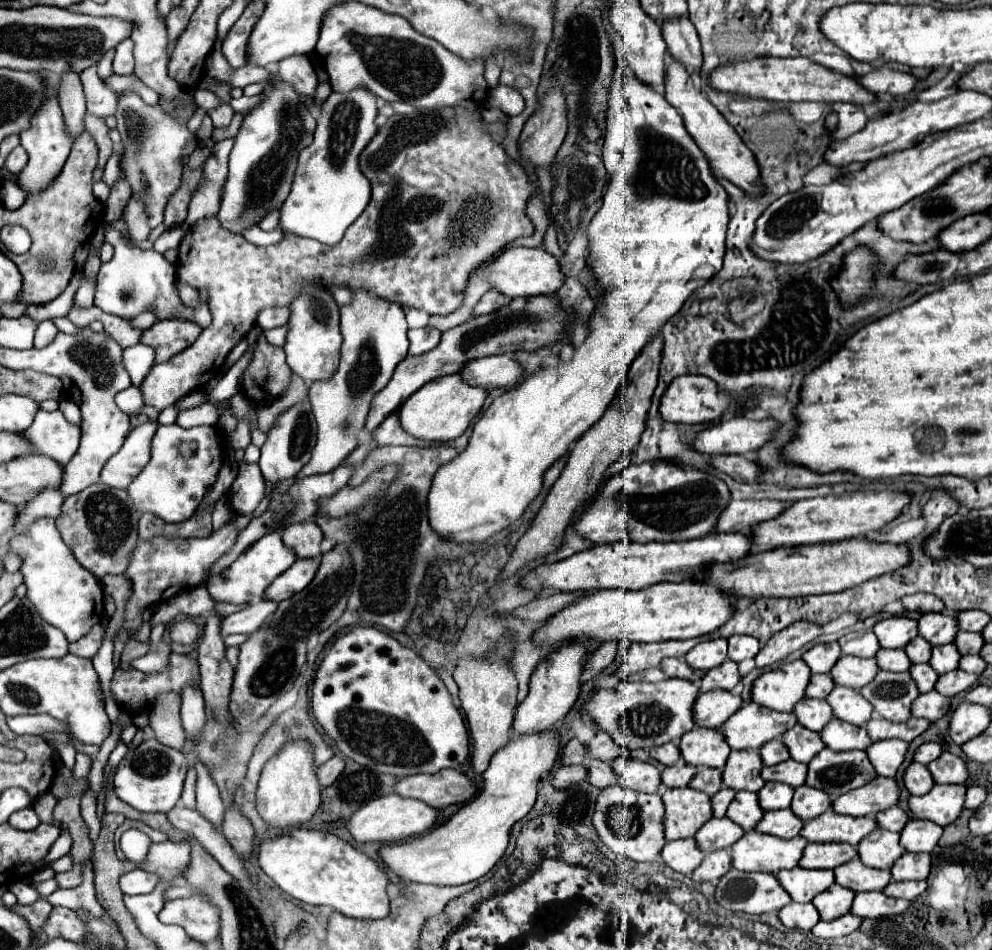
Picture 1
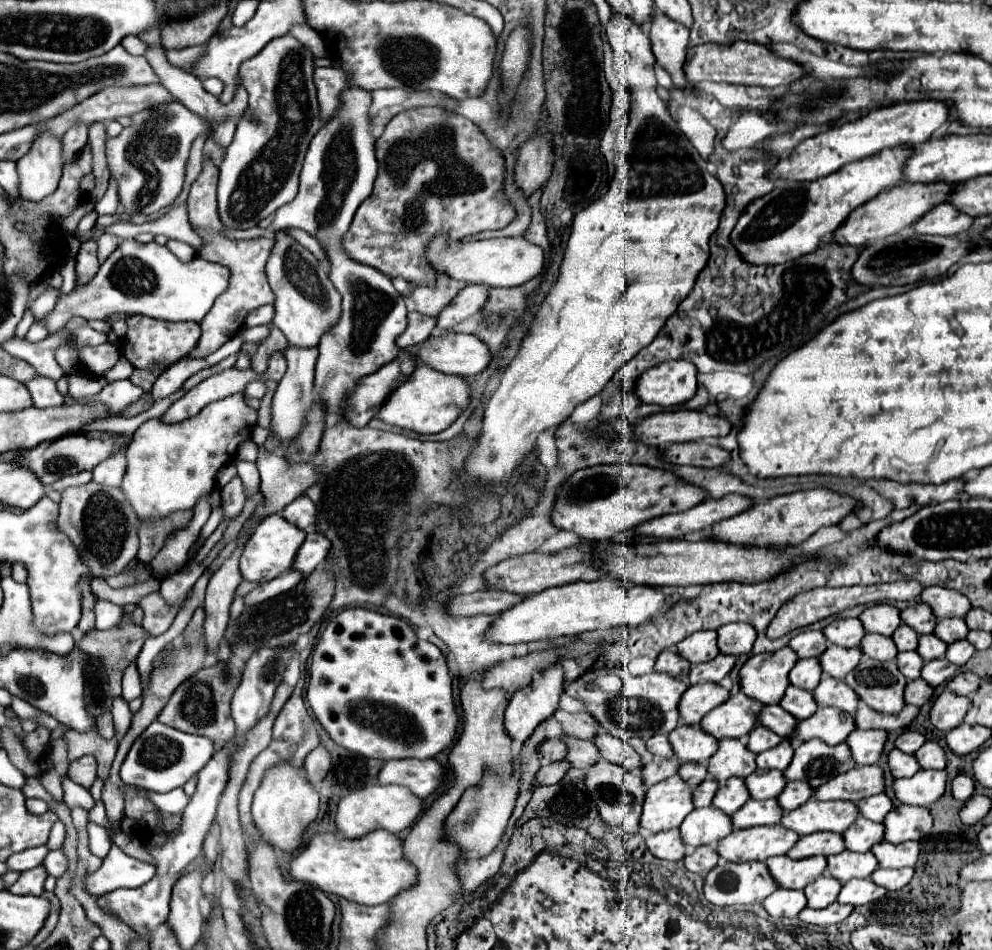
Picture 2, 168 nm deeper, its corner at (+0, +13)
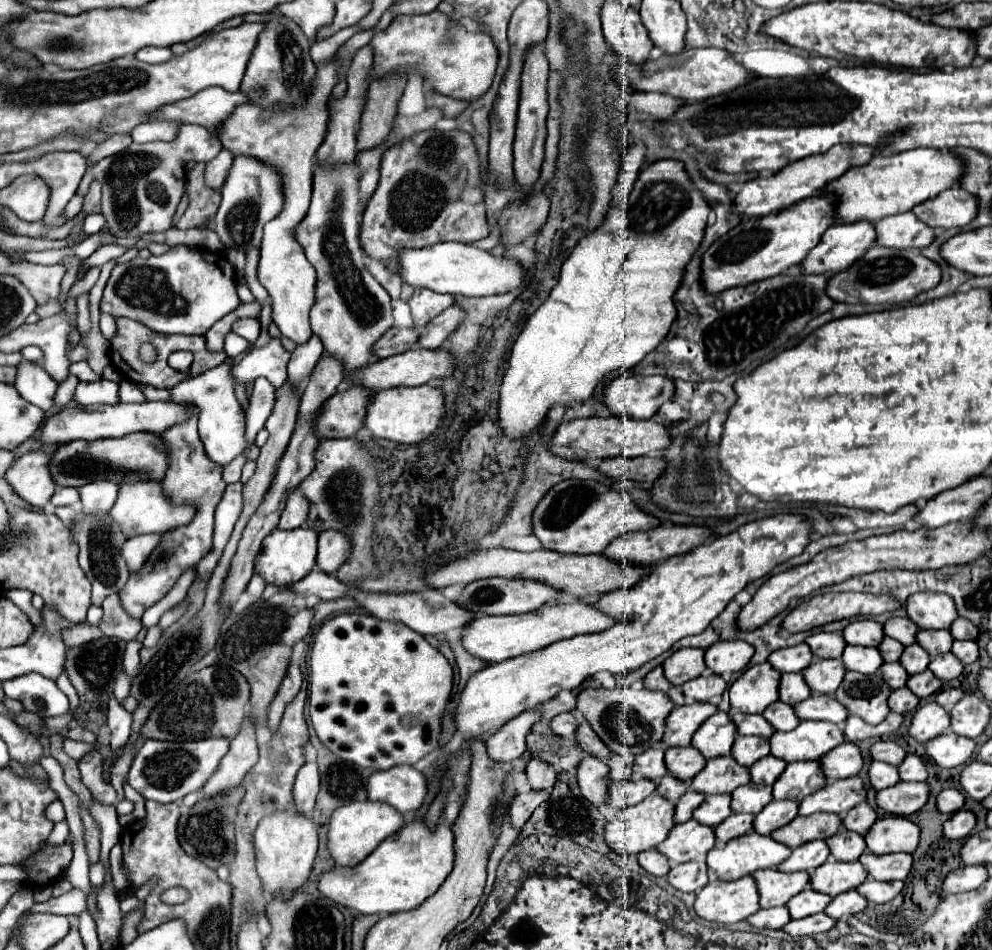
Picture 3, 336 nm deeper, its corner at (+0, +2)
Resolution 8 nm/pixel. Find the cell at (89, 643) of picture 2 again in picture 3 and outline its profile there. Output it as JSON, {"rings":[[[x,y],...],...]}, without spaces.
{"rings":[[[84,622],[84,624],[72,624],[72,626],[62,634],[62,638],[64,638],[64,644],[66,644],[68,648],[76,648],[76,646],[88,644],[90,640],[100,640],[100,638],[104,638],[104,634],[102,634],[100,628],[90,626],[88,622]]]}

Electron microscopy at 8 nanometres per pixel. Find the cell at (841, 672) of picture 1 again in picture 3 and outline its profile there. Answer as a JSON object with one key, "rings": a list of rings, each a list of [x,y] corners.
{"rings":[[[814,660],[806,670],[802,670],[808,686],[816,694],[834,694],[842,684],[846,666],[842,660]]]}

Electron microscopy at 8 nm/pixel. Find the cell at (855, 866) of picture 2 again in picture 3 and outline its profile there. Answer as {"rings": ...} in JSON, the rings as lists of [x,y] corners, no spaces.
{"rings":[[[828,860],[820,868],[814,870],[814,876],[810,878],[810,886],[818,892],[838,896],[842,892],[858,888],[868,878],[866,868],[862,868],[860,862],[838,862]]]}

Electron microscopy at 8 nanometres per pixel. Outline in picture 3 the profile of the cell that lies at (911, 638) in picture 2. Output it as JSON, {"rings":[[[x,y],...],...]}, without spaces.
{"rings":[[[884,638],[882,644],[878,646],[878,650],[880,650],[884,662],[898,662],[904,652],[904,646],[898,644],[898,640],[894,640],[894,638]]]}

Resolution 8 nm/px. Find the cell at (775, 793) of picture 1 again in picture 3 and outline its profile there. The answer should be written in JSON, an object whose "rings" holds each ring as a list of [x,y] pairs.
{"rings":[[[746,784],[740,786],[732,792],[732,810],[734,812],[748,812],[748,814],[758,814],[762,808],[772,802],[772,786],[762,786],[762,784]]]}

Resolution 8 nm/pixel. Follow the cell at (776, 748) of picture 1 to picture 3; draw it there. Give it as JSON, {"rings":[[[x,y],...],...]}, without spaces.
{"rings":[[[738,736],[732,746],[732,756],[742,766],[752,766],[760,758],[770,754],[770,740],[760,736]]]}

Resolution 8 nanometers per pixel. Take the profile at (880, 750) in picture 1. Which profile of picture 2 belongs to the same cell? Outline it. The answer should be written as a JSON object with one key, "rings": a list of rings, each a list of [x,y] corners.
{"rings":[[[854,729],[854,733],[846,737],[846,745],[850,747],[850,753],[856,765],[878,763],[884,749],[884,741],[886,741],[886,731],[876,731],[876,729],[870,729],[870,731]]]}

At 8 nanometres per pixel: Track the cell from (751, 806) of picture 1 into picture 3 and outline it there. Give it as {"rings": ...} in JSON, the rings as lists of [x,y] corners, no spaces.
{"rings":[[[706,796],[706,800],[694,810],[694,820],[706,826],[718,826],[732,814],[730,796]]]}

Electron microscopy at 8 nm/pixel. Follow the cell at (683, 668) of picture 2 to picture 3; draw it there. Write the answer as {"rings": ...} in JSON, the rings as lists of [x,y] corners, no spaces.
{"rings":[[[656,666],[652,672],[648,672],[648,676],[644,678],[644,686],[646,686],[648,690],[662,690],[662,692],[670,694],[676,704],[684,704],[684,696],[680,694],[680,688],[676,688],[674,684],[670,684],[670,682],[666,680],[662,666]]]}

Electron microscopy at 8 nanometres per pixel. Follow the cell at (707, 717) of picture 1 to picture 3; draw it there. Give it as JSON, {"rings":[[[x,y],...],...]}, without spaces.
{"rings":[[[692,702],[674,708],[666,720],[664,742],[668,746],[688,746],[694,732],[706,722],[718,708],[710,702]]]}

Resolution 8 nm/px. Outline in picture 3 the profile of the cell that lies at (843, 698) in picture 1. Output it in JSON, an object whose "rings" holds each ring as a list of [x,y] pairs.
{"rings":[[[822,694],[810,696],[808,700],[796,704],[794,710],[800,716],[800,720],[826,720],[842,724],[846,722],[848,716],[846,706],[842,706],[834,696],[822,696]]]}

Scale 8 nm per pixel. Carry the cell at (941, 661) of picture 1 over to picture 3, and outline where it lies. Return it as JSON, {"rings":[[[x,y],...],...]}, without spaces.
{"rings":[[[912,644],[912,646],[904,648],[904,654],[902,654],[900,662],[902,662],[902,666],[906,668],[908,674],[918,674],[918,672],[922,672],[922,670],[928,668],[930,654],[922,646]]]}

